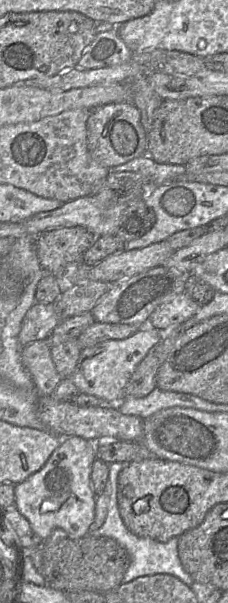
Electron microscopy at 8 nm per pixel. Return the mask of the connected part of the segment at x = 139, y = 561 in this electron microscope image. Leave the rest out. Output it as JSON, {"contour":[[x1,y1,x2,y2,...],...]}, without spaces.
{"contour":[[113,462,109,464,108,481,111,485,111,493,107,505,106,518,100,528,95,531,89,531,87,535,112,538,120,543,128,551,130,555,130,564,122,578,121,583,128,583,142,576,169,574,180,579,186,585,191,586,194,580,183,568,178,556,178,537,171,538,167,542,158,542,151,538,144,538,133,534,124,524,118,509,117,490,119,473,127,464,129,463]]}

